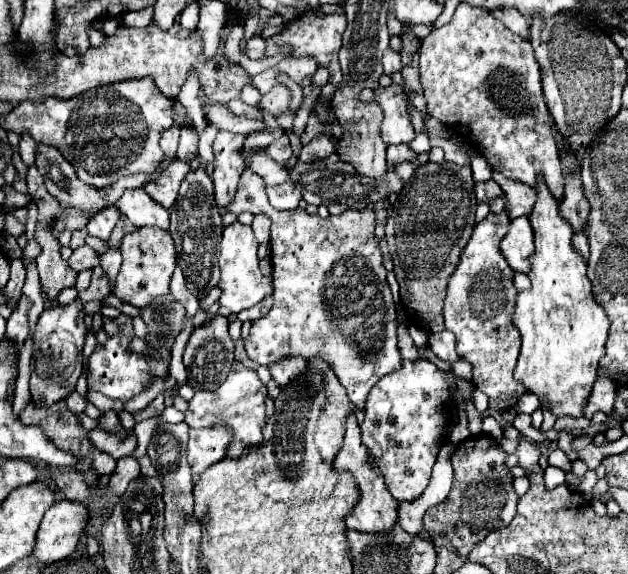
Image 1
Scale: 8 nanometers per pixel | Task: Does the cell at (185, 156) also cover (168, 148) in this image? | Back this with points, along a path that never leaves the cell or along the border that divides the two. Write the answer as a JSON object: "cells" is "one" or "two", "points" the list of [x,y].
{"cells":"two","points":[[175,122],[181,127],[180,140],[178,141],[178,150],[176,153],[176,157]]}

